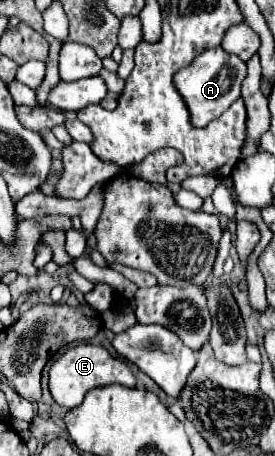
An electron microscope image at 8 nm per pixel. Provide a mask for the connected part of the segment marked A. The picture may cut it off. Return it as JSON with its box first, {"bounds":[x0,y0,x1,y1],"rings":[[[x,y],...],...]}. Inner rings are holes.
{"bounds":[174,46,246,128],"rings":[[[222,46],[204,50],[198,58],[194,58],[194,62],[190,66],[176,72],[174,84],[176,84],[176,90],[182,96],[184,104],[188,106],[192,126],[204,128],[204,126],[208,126],[208,122],[216,120],[224,110],[228,110],[232,106],[232,102],[236,102],[240,98],[240,84],[242,84],[244,76],[246,76],[246,64],[240,58],[236,58],[234,54],[224,52]]]}

